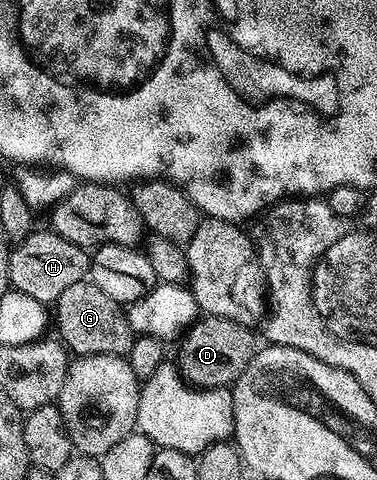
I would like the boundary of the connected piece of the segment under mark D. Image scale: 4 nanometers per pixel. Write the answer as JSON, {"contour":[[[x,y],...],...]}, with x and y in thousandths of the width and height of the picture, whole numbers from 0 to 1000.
{"contour":[[[538,658],[493,688],[480,704],[467,758],[475,777],[517,806],[610,806],[674,746],[676,688],[615,665]]]}

